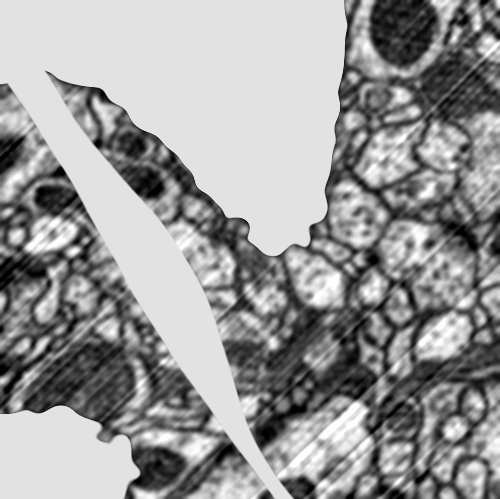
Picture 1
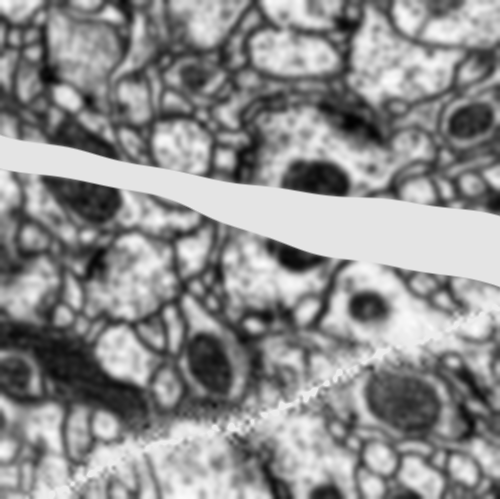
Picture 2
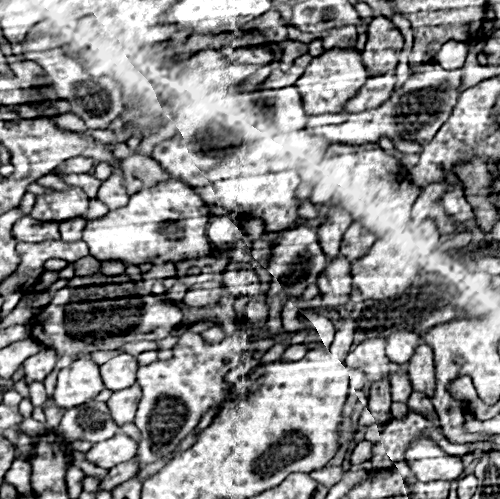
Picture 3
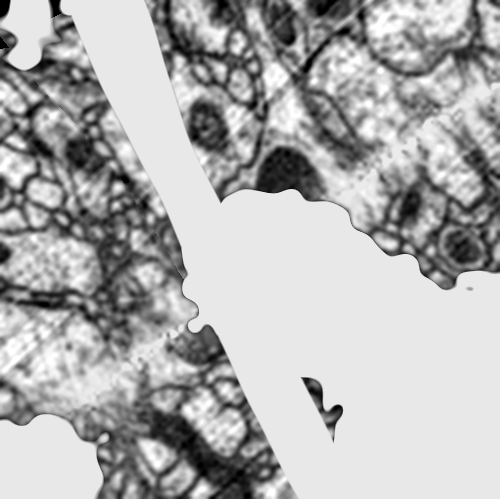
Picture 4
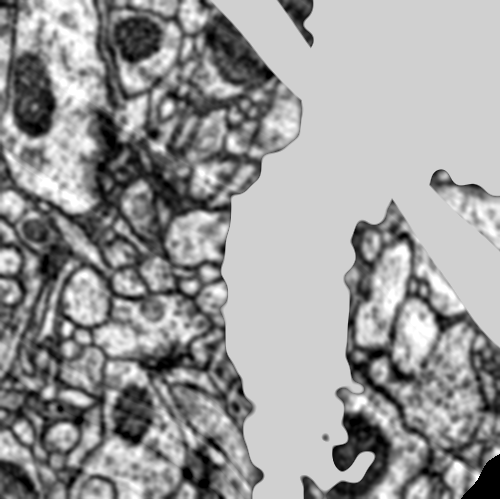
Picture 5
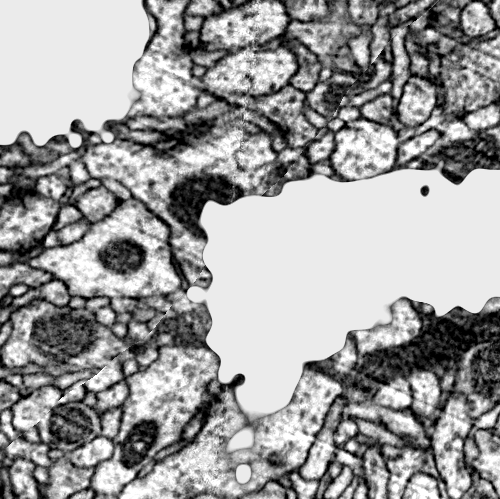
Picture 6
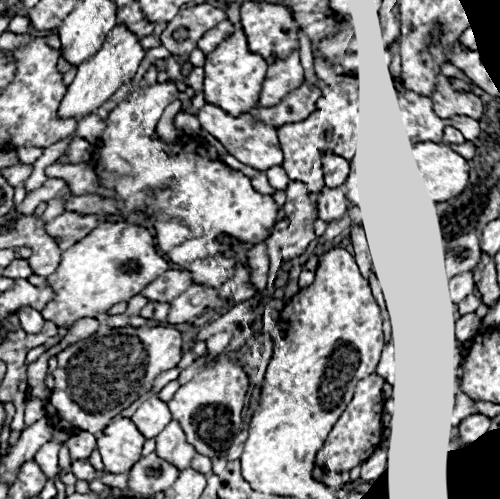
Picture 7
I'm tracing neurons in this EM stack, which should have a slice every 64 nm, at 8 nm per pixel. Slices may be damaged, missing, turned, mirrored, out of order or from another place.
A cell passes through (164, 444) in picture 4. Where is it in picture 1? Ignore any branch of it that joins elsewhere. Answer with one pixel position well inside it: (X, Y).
(456, 428)

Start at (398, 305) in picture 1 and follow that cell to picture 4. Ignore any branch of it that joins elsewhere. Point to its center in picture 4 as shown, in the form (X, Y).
(230, 393)

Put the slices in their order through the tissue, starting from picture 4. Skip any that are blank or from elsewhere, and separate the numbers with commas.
4, 6, 2, 3, 7, 5, 1

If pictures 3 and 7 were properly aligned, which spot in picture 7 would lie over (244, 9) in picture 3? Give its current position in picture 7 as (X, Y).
(126, 60)

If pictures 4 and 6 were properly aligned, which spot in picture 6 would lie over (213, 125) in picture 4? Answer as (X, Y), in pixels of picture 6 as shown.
(117, 247)

